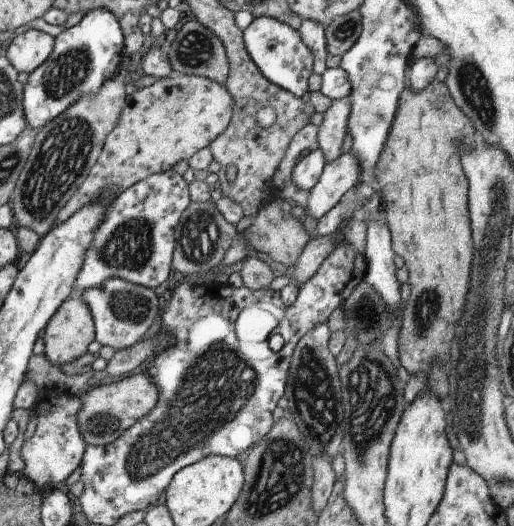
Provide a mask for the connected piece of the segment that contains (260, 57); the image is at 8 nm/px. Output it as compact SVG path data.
M254 17L243 31L243 44L253 64L270 83L286 90L296 99L308 91L307 80L313 74L313 61L310 52L292 28L269 17Z

